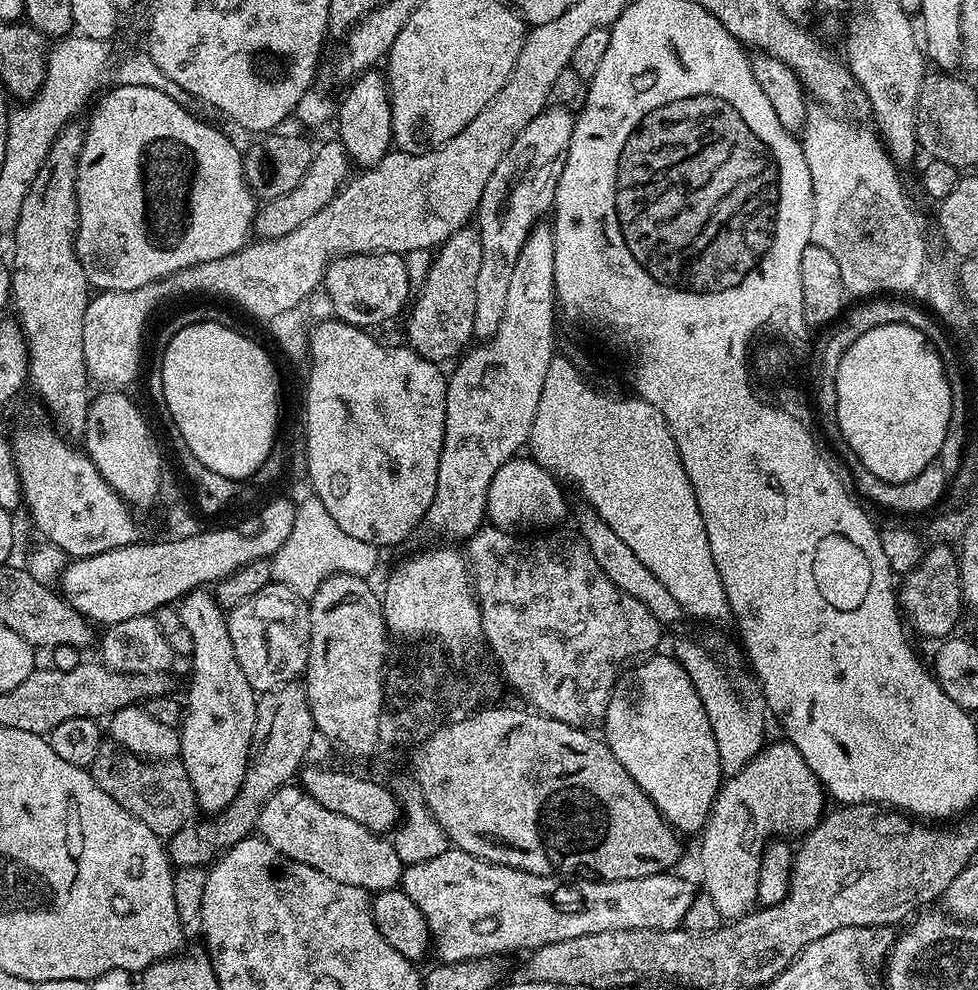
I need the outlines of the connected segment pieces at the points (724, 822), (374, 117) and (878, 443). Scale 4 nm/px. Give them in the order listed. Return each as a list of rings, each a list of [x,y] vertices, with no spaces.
[[[787,742],[764,746],[741,772],[721,783],[699,839],[703,891],[718,906],[725,921],[740,920],[757,903],[760,860],[766,847],[766,840],[760,836],[803,837],[825,815],[824,800],[826,793],[820,780],[806,766],[802,754]]]
[[[369,70],[359,73],[348,88],[348,93],[338,100],[334,125],[340,133],[338,139],[346,150],[349,161],[357,169],[375,168],[378,162],[393,147],[392,143],[392,98],[385,73]]]
[[[905,324],[874,326],[874,330],[866,330],[866,334],[862,334],[862,338],[858,338],[858,342],[854,342],[854,346],[850,346],[850,350],[846,351],[842,357],[842,362],[838,365],[836,392],[836,422],[840,427],[843,443],[848,444],[849,450],[857,456],[859,466],[870,470],[870,473],[884,479],[886,483],[898,484],[908,477],[918,475],[925,465],[933,463],[937,459],[939,451],[942,450],[943,439],[946,436],[951,418],[951,390],[944,373],[944,362],[934,350],[932,343],[926,338],[926,334],[922,334],[922,330],[914,330],[914,326],[906,326]]]

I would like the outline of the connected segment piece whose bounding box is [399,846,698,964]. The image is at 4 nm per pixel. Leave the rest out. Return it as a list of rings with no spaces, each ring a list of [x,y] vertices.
[[[448,847],[442,854],[438,854],[438,858],[430,858],[430,862],[418,862],[417,864],[407,865],[403,869],[403,876],[400,879],[399,887],[408,895],[410,902],[414,902],[414,906],[418,906],[418,910],[422,910],[422,914],[428,917],[428,934],[430,937],[431,947],[436,952],[436,960],[445,964],[466,962],[467,960],[487,961],[492,956],[504,956],[507,952],[516,952],[519,948],[528,948],[527,950],[535,950],[553,944],[554,942],[566,942],[570,938],[582,938],[586,934],[602,934],[602,930],[642,930],[643,928],[653,928],[659,932],[674,932],[683,925],[686,918],[686,910],[690,910],[690,902],[694,902],[694,898],[698,894],[698,888],[691,884],[688,880],[676,876],[672,872],[663,872],[662,874],[654,874],[646,878],[626,878],[625,880],[602,880],[597,879],[593,882],[591,879],[584,878],[580,885],[577,886],[576,892],[580,895],[580,901],[577,902],[576,908],[572,908],[569,912],[563,912],[552,899],[556,896],[555,879],[539,876],[538,874],[530,874],[523,872],[517,868],[510,866],[502,866],[501,864],[491,864],[482,858],[478,858],[474,854],[466,854],[461,848]]]

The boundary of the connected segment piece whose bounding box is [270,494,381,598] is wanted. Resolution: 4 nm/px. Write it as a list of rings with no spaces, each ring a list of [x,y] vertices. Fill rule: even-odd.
[[[314,494],[309,500],[299,501],[294,514],[294,527],[286,537],[286,542],[271,556],[272,579],[275,583],[284,584],[294,594],[302,598],[310,598],[318,586],[326,578],[336,572],[349,572],[355,576],[371,577],[379,562],[381,553],[375,544],[358,542],[358,538],[350,538],[334,518],[330,518],[330,510],[322,506],[322,502]]]

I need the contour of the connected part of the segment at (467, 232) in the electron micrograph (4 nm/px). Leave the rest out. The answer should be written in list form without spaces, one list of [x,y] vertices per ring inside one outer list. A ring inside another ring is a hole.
[[[465,226],[450,234],[447,242],[441,244],[431,257],[429,272],[418,288],[420,297],[411,301],[407,313],[407,347],[413,348],[427,360],[445,362],[452,359],[455,361],[473,343],[474,285],[478,283],[478,266],[482,266],[479,231],[475,227]]]

